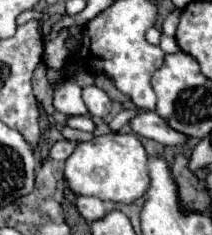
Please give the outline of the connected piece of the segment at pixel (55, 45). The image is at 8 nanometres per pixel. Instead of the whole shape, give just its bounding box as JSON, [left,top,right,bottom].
[43,30,67,68]

